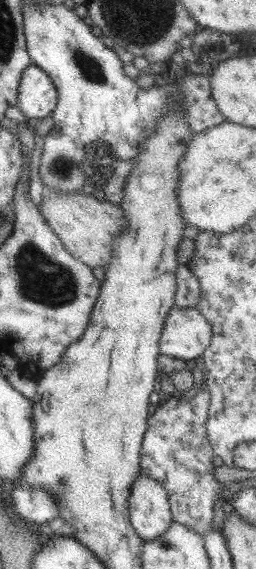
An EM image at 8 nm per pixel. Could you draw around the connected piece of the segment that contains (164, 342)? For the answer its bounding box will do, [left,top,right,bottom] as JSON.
[158,306,210,361]

